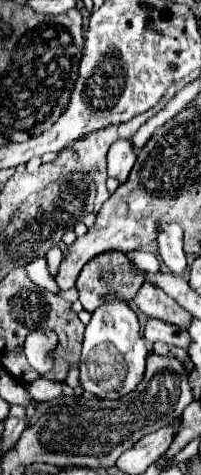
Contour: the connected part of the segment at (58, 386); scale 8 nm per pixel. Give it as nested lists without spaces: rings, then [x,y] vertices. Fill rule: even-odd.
[[[38,377],[38,379],[34,379],[34,383],[28,383],[24,387],[26,387],[28,395],[34,397],[36,401],[52,401],[62,395],[62,383],[48,381],[44,377]]]

